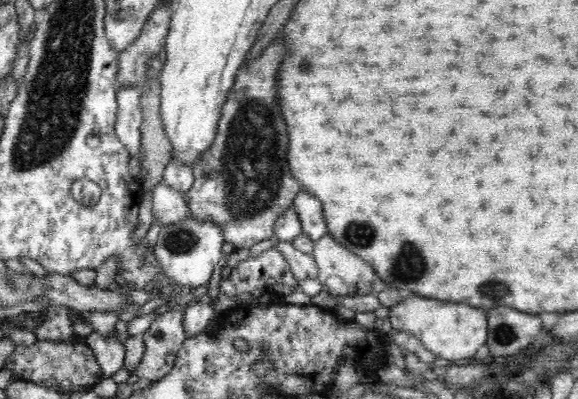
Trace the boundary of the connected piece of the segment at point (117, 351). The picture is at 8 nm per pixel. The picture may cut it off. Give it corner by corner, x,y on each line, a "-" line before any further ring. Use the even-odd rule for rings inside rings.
92,332
88,338
84,338
86,344
92,348
104,378
112,378
122,366
124,366
124,358
126,358
126,346
124,342
128,338
120,336
118,332
114,332
112,336
102,336
98,332

